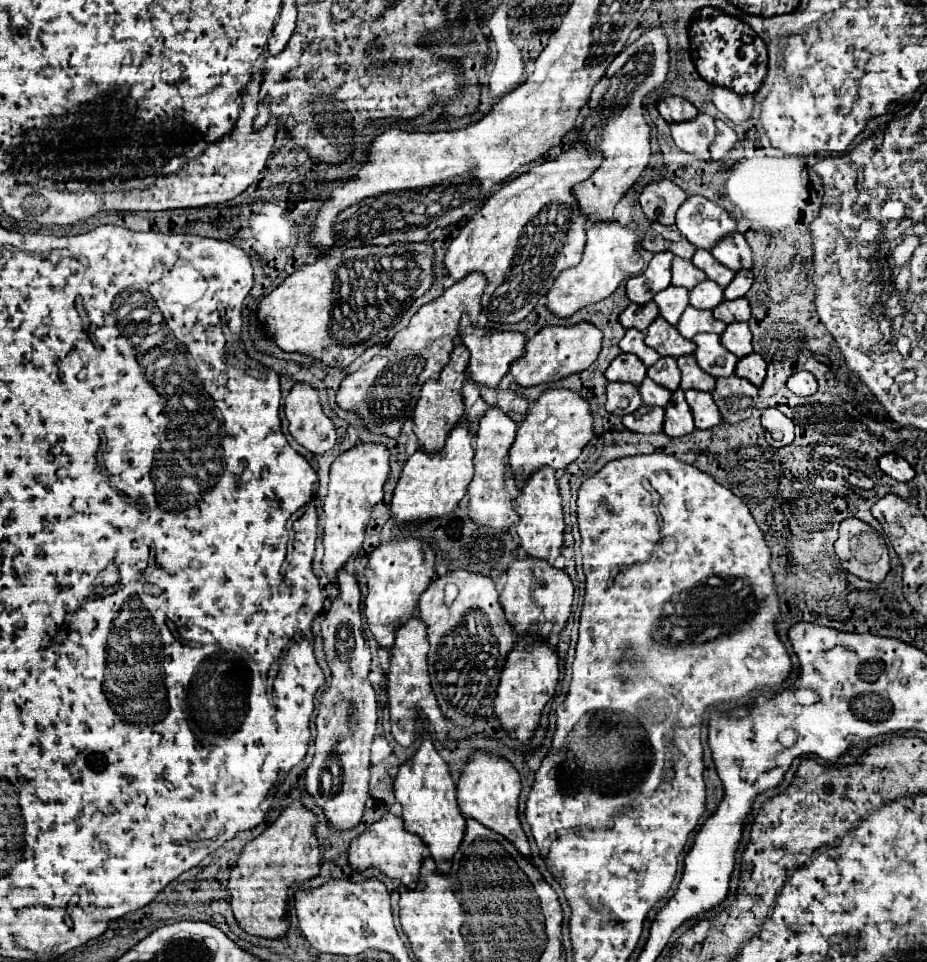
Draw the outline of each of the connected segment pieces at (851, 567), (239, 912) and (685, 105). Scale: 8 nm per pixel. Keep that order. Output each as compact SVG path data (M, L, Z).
M846 518L840 524L834 550L842 568L862 580L878 584L890 570L888 548L882 534L858 518Z
M300 800L284 808L274 824L260 836L250 840L238 856L238 864L230 872L230 904L238 924L256 936L278 938L288 928L288 888L318 874L320 848L316 838L316 814Z
M664 98L664 100L660 100L658 102L658 112L670 124L688 122L688 120L694 120L698 116L698 110L694 108L694 104L690 104L688 100L682 100L682 98Z

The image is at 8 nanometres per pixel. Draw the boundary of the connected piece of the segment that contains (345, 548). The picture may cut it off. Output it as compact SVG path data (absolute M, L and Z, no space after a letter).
M360 442L354 448L340 454L330 468L328 494L324 498L324 570L330 580L336 578L336 572L348 564L352 556L362 550L362 540L366 526L372 514L372 508L382 502L382 486L390 472L390 450L378 442Z

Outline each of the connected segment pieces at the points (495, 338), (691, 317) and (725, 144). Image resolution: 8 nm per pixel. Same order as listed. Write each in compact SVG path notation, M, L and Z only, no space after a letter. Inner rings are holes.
M462 316L460 322L460 338L462 344L470 350L470 376L478 384L486 386L498 386L504 374L510 370L510 364L518 360L524 354L524 344L526 344L526 334L522 332L508 332L508 330L488 330L488 328L478 328L472 326L468 316Z
M688 306L676 328L684 338L692 340L696 334L702 334L702 332L722 334L726 330L726 324L722 324L720 320L714 320L710 310L698 310L698 308Z
M716 120L716 130L718 130L716 140L714 140L710 152L712 152L712 160L722 160L730 154L730 150L734 148L738 138L736 138L736 132L722 120Z

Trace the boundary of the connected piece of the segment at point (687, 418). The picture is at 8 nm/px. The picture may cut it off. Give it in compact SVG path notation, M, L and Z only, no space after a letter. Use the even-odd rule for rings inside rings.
M678 388L672 398L670 404L666 404L666 420L664 420L664 434L678 438L678 436L686 436L694 430L694 418L692 412L684 400L684 392Z

